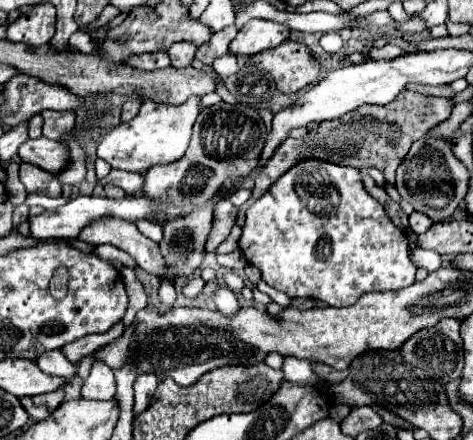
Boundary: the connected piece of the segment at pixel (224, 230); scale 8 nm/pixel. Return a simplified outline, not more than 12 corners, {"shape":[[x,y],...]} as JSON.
{"shape":[[229,199],[217,203],[207,251],[229,237],[239,207]]}

